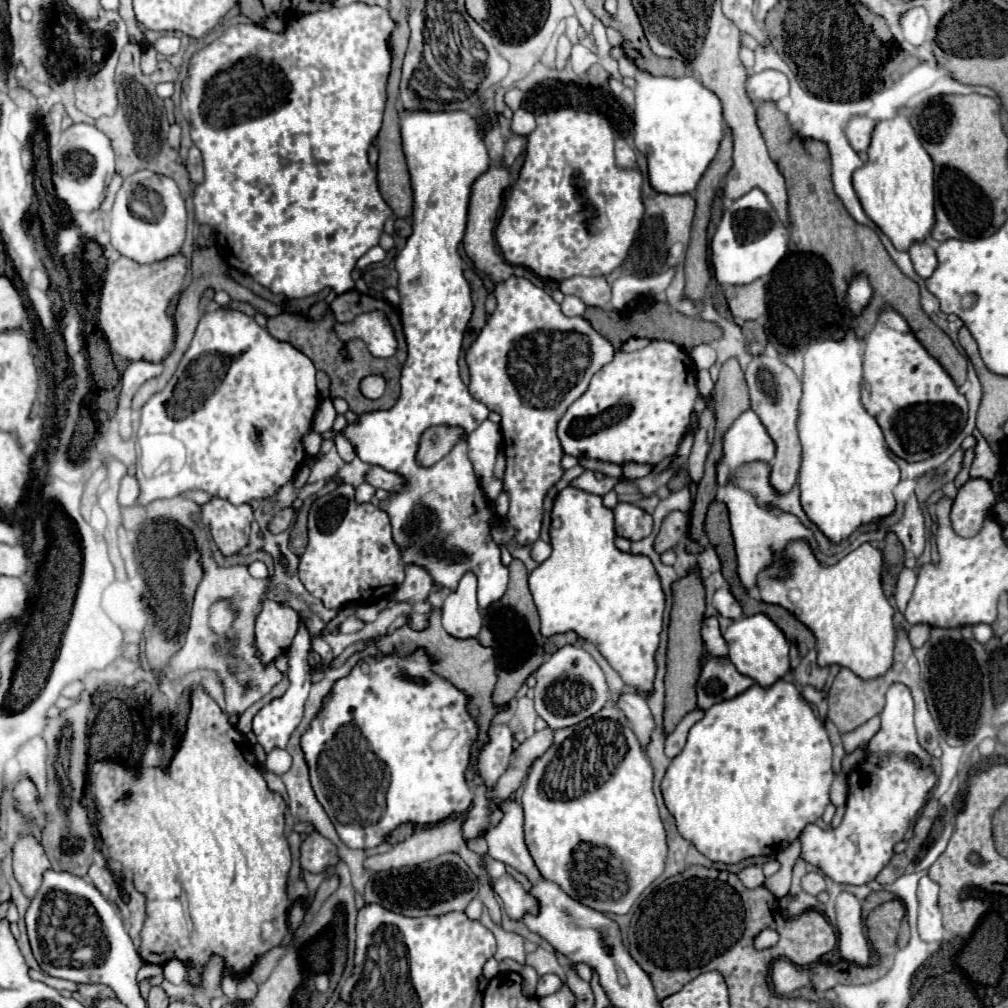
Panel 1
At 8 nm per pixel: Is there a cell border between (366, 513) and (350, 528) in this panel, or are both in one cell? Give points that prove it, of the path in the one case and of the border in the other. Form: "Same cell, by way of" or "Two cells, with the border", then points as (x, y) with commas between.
Same cell, by way of (364, 529), (352, 527)

